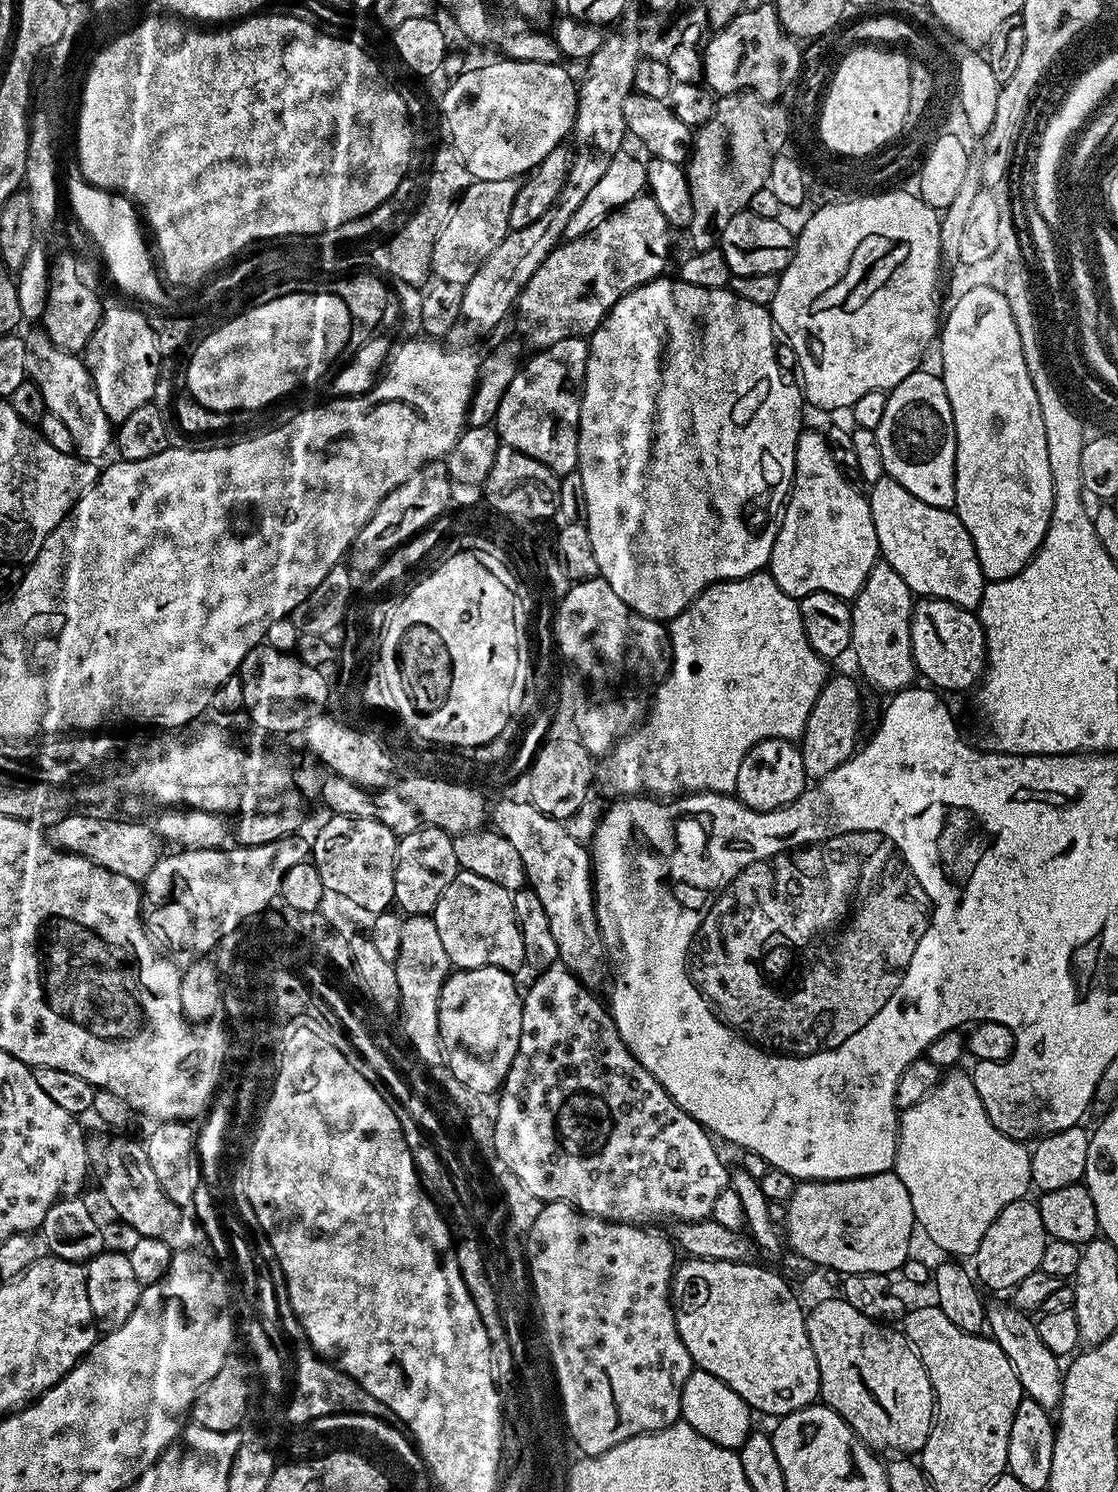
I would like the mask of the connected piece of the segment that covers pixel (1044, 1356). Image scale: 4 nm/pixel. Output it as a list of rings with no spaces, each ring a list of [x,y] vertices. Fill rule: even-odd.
[[[989,1303],[986,1308],[986,1324],[989,1329],[992,1327],[991,1339],[995,1340],[998,1346],[1002,1346],[1006,1358],[1010,1358],[1018,1374],[1018,1382],[1024,1387],[1025,1397],[1038,1402],[1043,1408],[1055,1409],[1060,1402],[1060,1393],[1064,1391],[1062,1364],[1057,1356],[1042,1343],[1042,1338],[1038,1338],[1036,1320],[1011,1303]]]

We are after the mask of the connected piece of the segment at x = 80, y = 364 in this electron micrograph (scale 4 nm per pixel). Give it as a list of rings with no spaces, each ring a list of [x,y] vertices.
[[[36,330],[23,337],[26,350],[27,379],[34,381],[38,390],[42,390],[44,407],[47,411],[58,414],[62,423],[70,429],[74,437],[75,455],[81,460],[100,462],[107,454],[108,448],[114,444],[114,425],[106,418],[106,410],[102,410],[102,402],[98,402],[98,394],[92,385],[92,375],[88,366],[75,352],[62,350],[50,342],[50,338],[42,330]]]

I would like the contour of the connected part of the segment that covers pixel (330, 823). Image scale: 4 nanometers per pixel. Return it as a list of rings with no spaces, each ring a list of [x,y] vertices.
[[[335,814],[327,818],[329,820],[316,832],[316,841],[313,839],[310,844],[310,860],[318,870],[324,890],[335,890],[374,913],[389,911],[395,901],[396,833],[382,826],[382,822],[370,818]]]

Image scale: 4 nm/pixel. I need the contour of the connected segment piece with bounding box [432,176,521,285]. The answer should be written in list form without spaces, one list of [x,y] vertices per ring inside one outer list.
[[[515,176],[497,180],[473,180],[471,186],[460,195],[446,226],[434,242],[432,276],[437,281],[466,285],[490,254],[494,254],[498,242],[510,231],[510,206],[518,198],[521,181]]]

